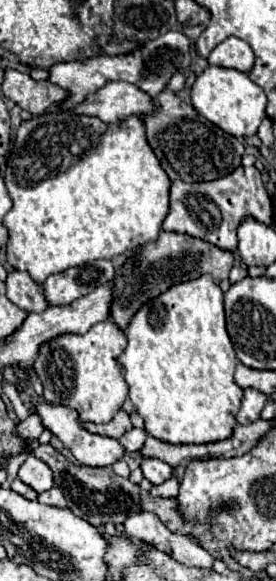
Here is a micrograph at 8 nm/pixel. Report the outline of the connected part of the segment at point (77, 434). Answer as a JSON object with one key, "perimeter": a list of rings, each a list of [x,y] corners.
{"perimeter":[[[36,399],[32,405],[34,405],[34,413],[42,419],[44,429],[48,429],[54,437],[58,437],[72,451],[72,455],[76,457],[78,463],[92,465],[92,467],[108,467],[114,461],[118,461],[118,459],[124,457],[124,447],[116,439],[88,433],[82,427],[82,421],[78,417],[78,411],[74,411],[70,407],[64,407],[64,405],[52,405],[52,403],[44,401],[44,399]]]}

